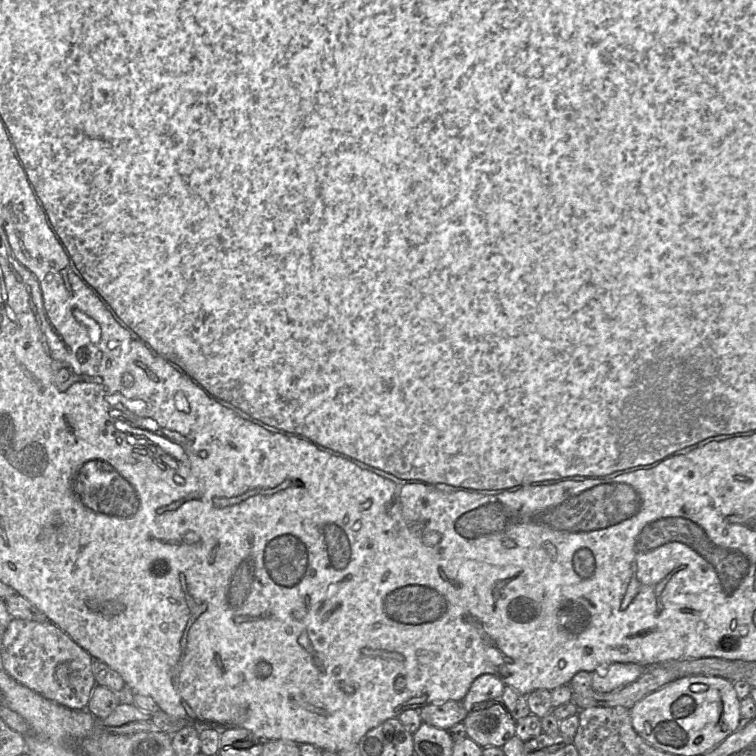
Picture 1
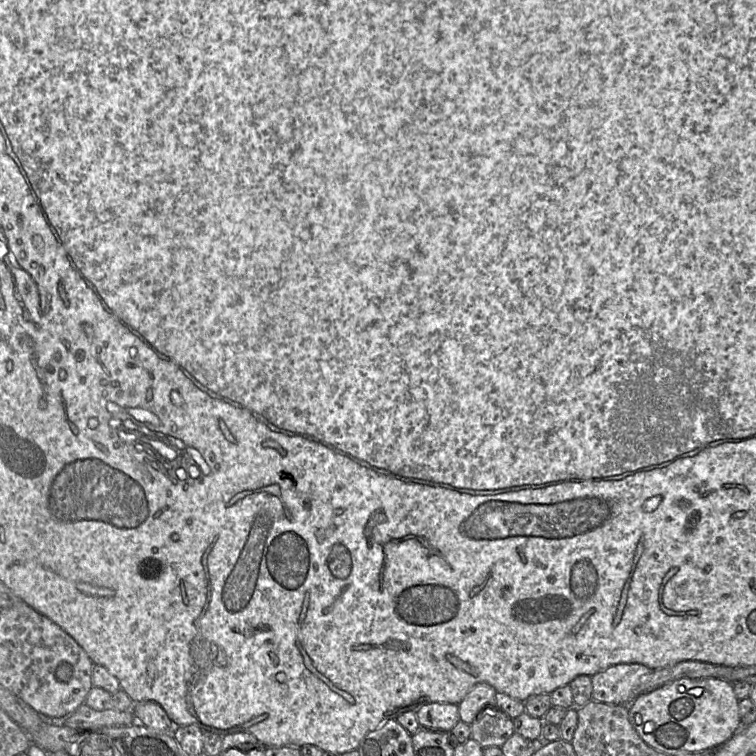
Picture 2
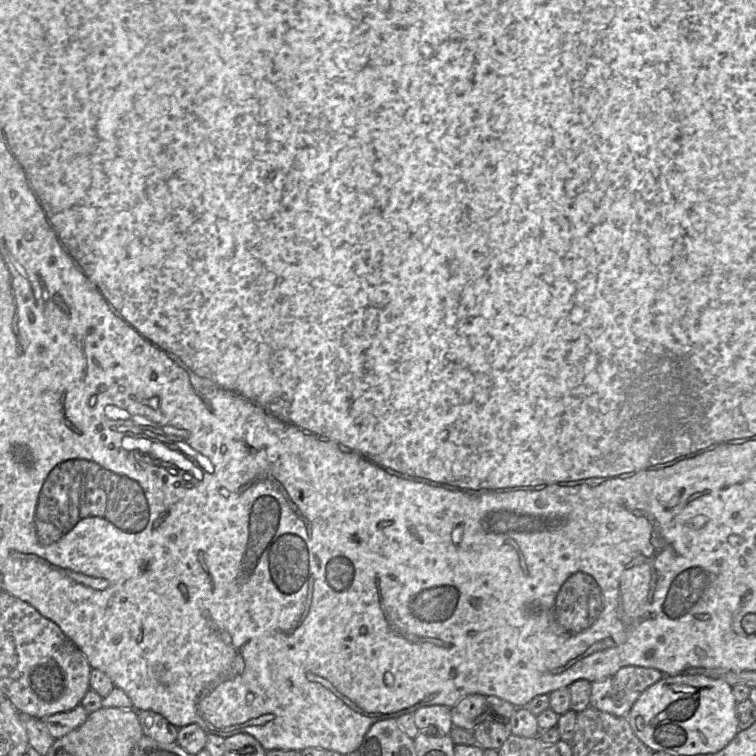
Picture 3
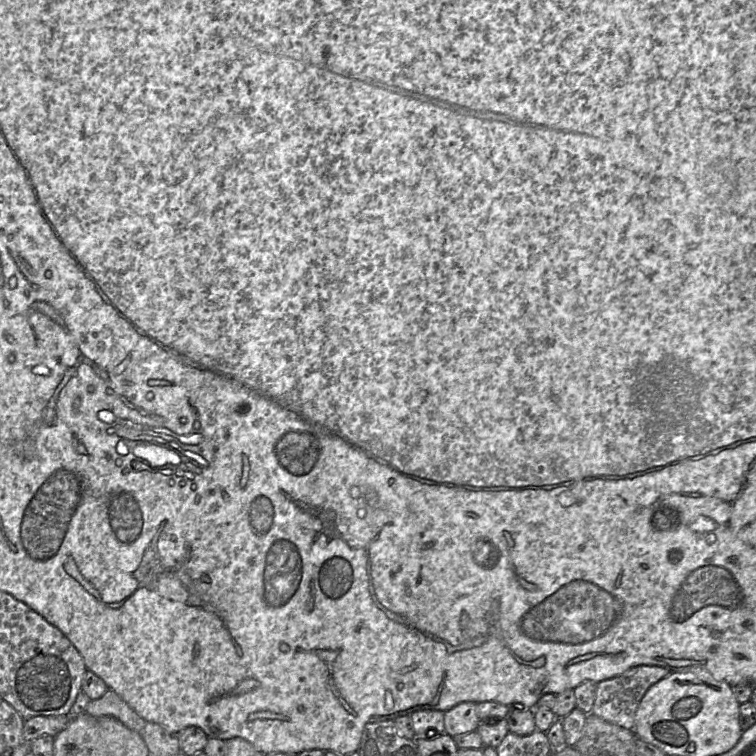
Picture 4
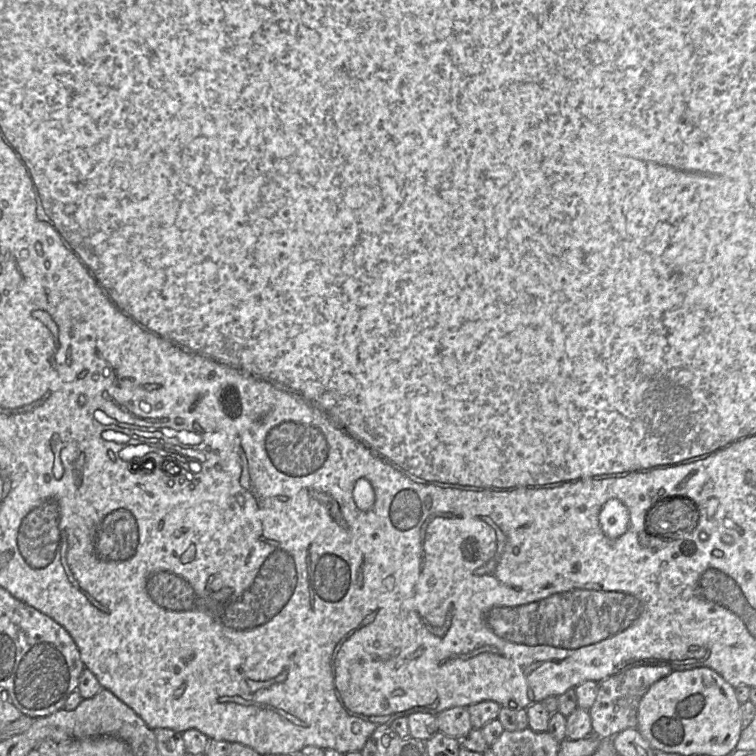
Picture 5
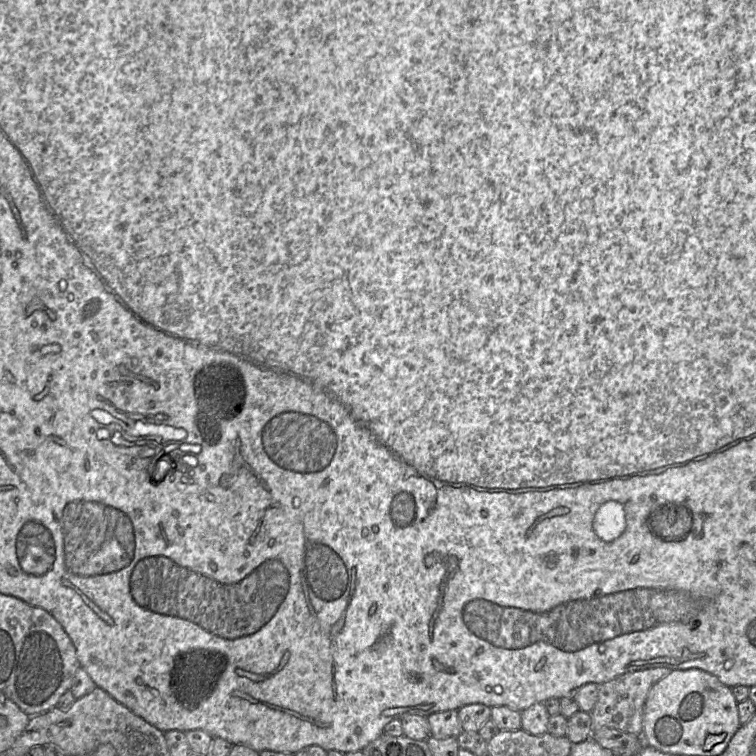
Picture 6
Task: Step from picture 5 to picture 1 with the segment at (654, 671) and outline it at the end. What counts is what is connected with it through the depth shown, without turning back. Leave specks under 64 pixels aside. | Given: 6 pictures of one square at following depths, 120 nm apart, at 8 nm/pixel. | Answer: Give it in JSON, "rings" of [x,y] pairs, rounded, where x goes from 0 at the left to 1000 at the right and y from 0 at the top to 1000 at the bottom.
{"rings":[[[811,877],[783,889],[782,909],[792,917],[806,917],[841,901],[854,882],[839,877]]]}

